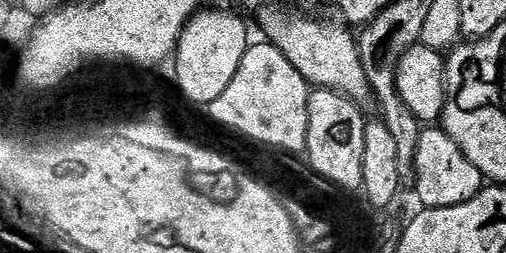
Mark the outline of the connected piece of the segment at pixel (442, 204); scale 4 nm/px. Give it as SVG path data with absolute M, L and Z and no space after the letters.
M441 128L423 129L420 140L416 144L416 156L414 157L413 189L418 189L418 198L423 207L435 210L436 208L448 208L456 204L464 204L472 200L482 191L484 179L476 164L460 152L460 148L454 140Z

